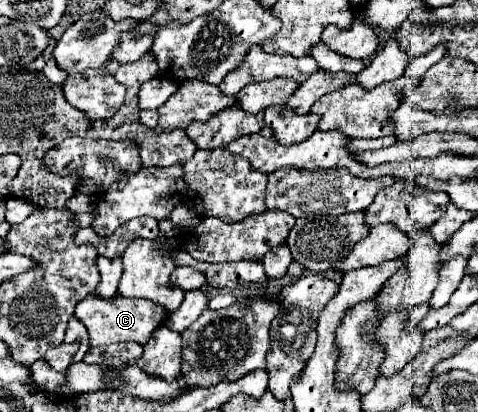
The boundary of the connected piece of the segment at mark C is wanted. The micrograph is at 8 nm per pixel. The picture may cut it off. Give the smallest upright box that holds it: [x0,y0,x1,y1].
[74,294,168,348]

